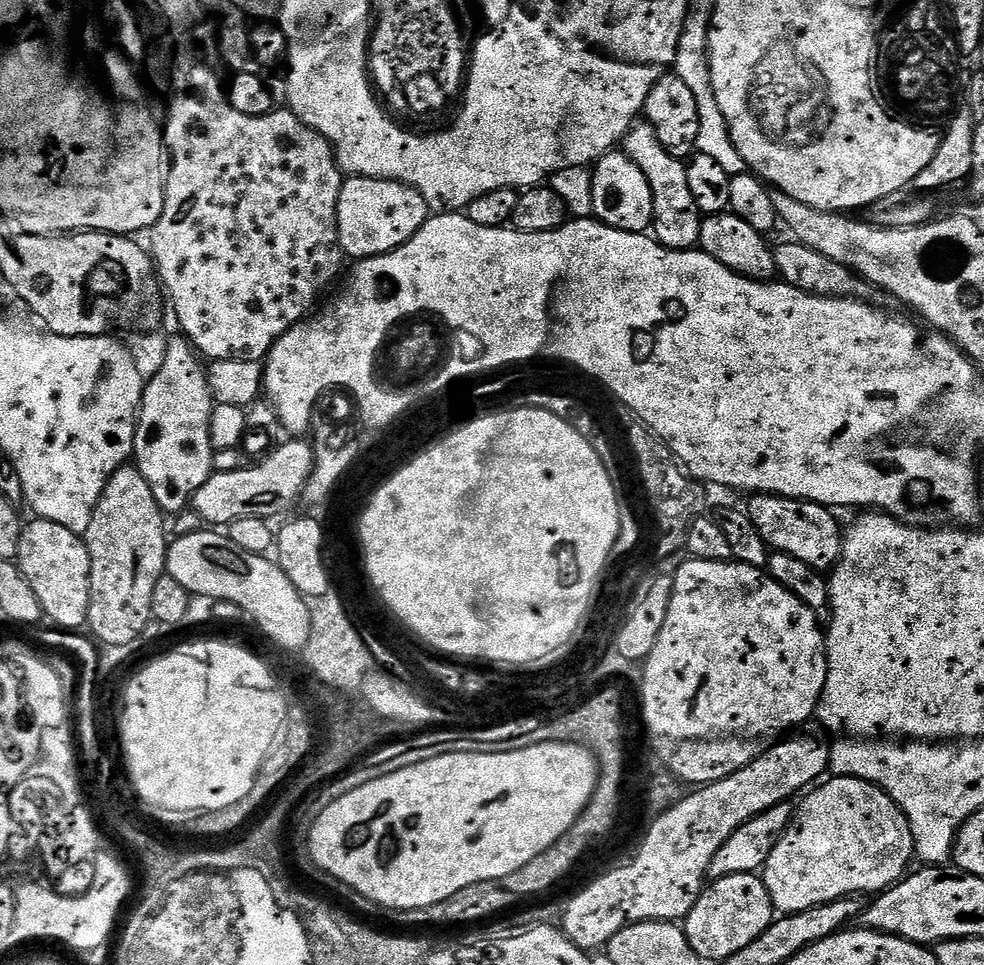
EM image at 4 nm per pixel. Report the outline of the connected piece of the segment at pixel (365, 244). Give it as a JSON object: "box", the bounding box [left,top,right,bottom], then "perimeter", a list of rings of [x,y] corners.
{"box":[336,176,430,262],"perimeter":[[[348,176],[340,185],[340,197],[338,198],[338,226],[336,235],[340,241],[340,248],[345,257],[359,262],[371,256],[381,256],[387,252],[393,252],[398,246],[402,246],[427,222],[430,209],[424,196],[418,190],[414,190],[409,184],[399,184],[396,180],[375,180],[365,176]]]}

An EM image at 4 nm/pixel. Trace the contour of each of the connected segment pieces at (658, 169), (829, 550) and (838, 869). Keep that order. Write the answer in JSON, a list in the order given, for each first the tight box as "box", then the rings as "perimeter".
[{"box":[622,122,702,252],"perimeter":[[[647,122],[637,123],[622,141],[622,150],[646,174],[654,194],[654,238],[662,246],[679,252],[695,249],[700,243],[702,213],[690,190],[685,161],[674,158],[658,140],[658,134]]]},{"box":[746,494,842,573],"perimeter":[[[756,494],[746,504],[746,511],[754,526],[758,526],[758,534],[762,534],[769,549],[790,554],[790,558],[798,558],[798,562],[806,562],[806,566],[817,572],[827,573],[840,561],[842,543],[842,524],[835,520],[829,509],[820,504],[811,504],[805,500],[791,500],[785,496]]]},{"box":[762,776,916,913],"perimeter":[[[832,776],[829,781],[829,784],[821,783],[813,787],[803,797],[805,800],[800,808],[798,804],[787,830],[764,863],[762,879],[777,913],[810,910],[814,906],[864,894],[860,892],[885,892],[909,875],[913,867],[911,864],[914,864],[916,843],[910,822],[906,822],[906,814],[902,814],[900,807],[876,784],[853,776]]]}]

